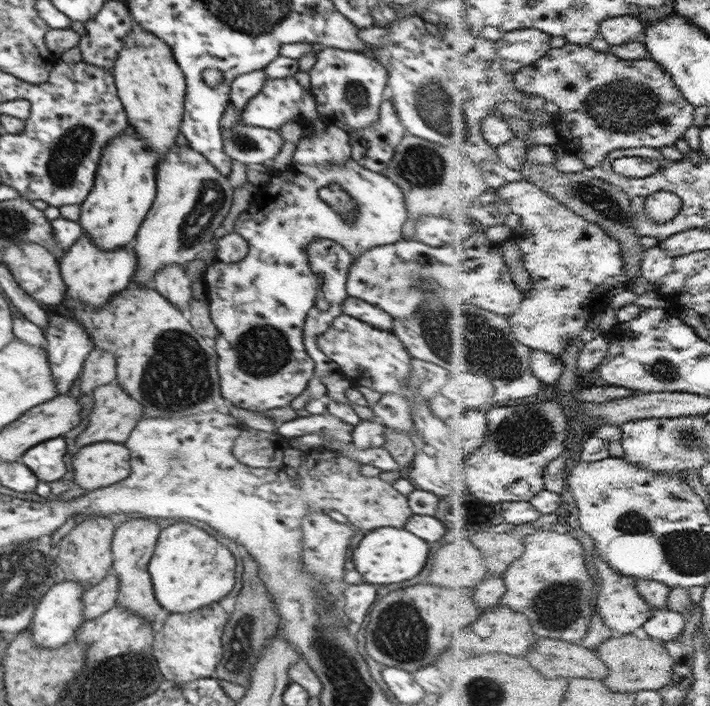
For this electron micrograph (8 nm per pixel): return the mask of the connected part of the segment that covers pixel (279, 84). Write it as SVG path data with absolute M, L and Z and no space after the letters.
M295 77L266 79L260 92L248 101L240 116L240 122L244 124L278 131L286 122L300 121L305 124L318 119L326 122L316 109L315 98L310 89L302 87Z

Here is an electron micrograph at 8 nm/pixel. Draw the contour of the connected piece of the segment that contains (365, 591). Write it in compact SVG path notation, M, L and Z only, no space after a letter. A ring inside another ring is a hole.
M368 583L347 585L342 609L355 628L366 618L370 606L374 604L376 590L376 586Z

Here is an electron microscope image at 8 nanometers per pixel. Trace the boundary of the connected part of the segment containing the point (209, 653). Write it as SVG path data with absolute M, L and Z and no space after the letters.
M220 602L209 604L207 607L199 608L190 613L170 613L158 632L153 634L152 656L156 658L158 670L163 674L165 680L175 684L186 684L200 678L210 678L212 672L216 672L217 664L224 655L222 644L224 627L228 623L230 615L226 613Z

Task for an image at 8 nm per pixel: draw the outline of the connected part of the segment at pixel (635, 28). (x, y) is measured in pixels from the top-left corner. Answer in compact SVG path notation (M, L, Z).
M634 15L610 18L603 22L601 36L610 45L623 45L641 40L648 32L648 25Z

